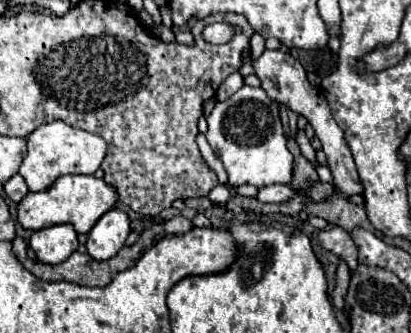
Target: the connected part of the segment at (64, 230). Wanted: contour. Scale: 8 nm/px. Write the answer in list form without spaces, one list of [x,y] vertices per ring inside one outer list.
[[[57,224],[37,230],[33,232],[29,244],[37,254],[37,260],[45,264],[65,262],[79,246],[77,232],[71,224]]]

